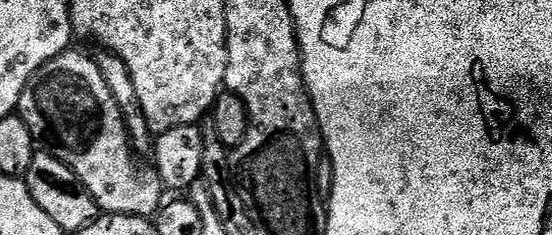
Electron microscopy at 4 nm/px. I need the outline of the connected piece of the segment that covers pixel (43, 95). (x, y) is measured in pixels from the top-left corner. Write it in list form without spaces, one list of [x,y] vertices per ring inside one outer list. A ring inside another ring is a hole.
[[[75,51],[62,52],[57,58],[45,62],[45,66],[41,66],[41,70],[29,78],[19,99],[17,114],[25,126],[29,126],[36,145],[55,153],[61,162],[68,164],[104,213],[154,217],[165,200],[165,189],[159,173],[154,167],[142,168],[135,161],[137,153],[127,136],[123,111],[117,106],[113,94],[109,94],[109,86],[105,86],[105,78],[98,63],[94,59],[90,60],[85,53]]]

